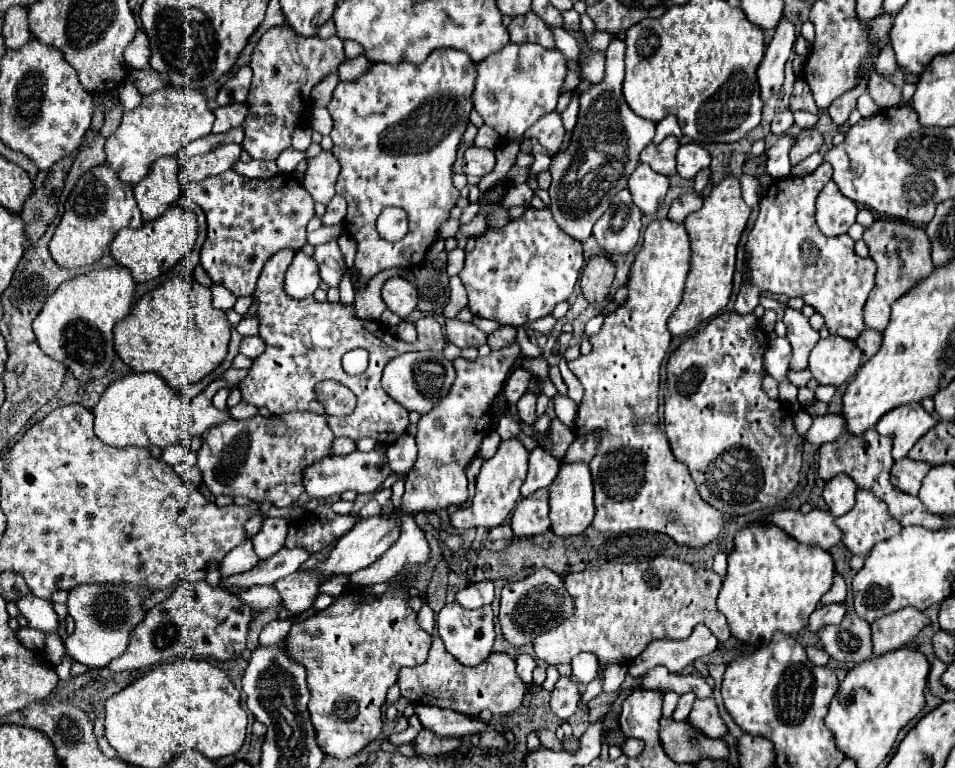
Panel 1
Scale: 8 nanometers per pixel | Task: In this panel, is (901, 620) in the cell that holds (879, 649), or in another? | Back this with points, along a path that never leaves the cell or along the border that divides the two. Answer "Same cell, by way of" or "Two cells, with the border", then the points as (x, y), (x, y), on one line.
Same cell, by way of (894, 639)

